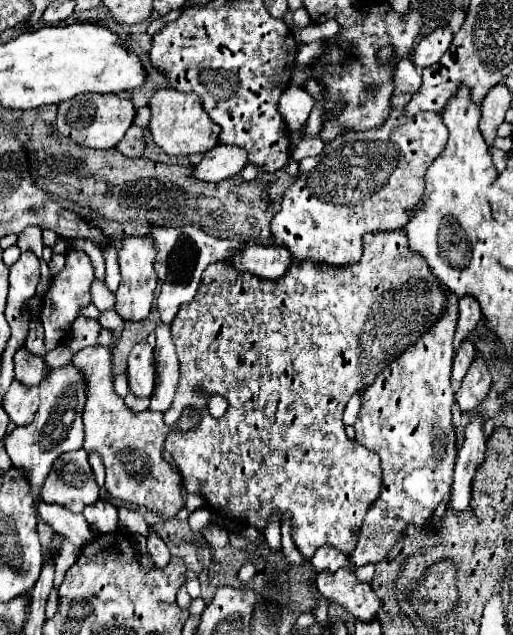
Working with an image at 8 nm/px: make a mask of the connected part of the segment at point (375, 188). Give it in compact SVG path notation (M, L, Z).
M402 58L396 66L394 78L394 94L391 98L391 114L384 126L366 132L348 130L348 134L340 134L328 142L320 156L300 160L300 172L296 182L284 192L282 210L272 218L270 232L274 240L278 240L290 254L294 262L324 262L328 266L346 266L350 262L360 260L362 256L362 236L366 232L382 232L382 230L398 230L404 228L404 222L412 216L412 210L422 202L424 196L424 174L428 166L438 158L448 140L448 128L442 122L440 114L422 112L412 118L404 116L404 106L420 88L420 72L410 62L410 58Z

